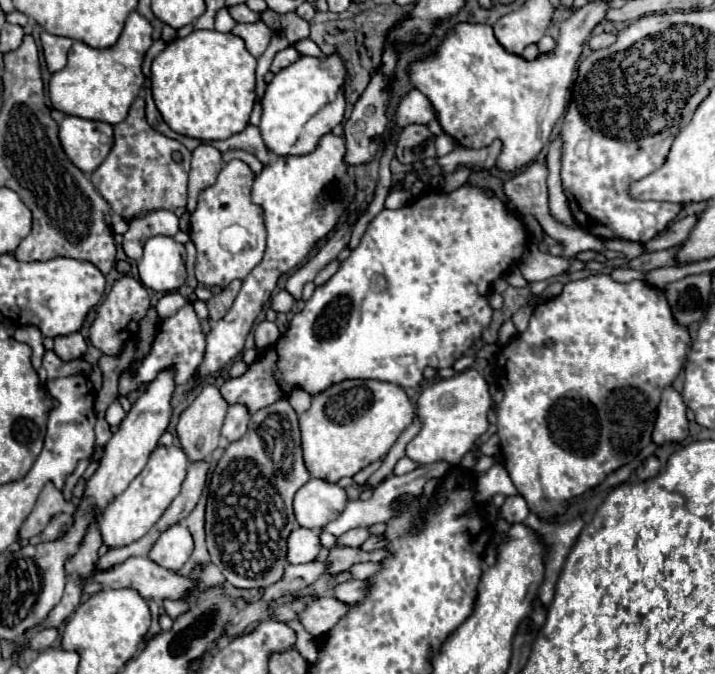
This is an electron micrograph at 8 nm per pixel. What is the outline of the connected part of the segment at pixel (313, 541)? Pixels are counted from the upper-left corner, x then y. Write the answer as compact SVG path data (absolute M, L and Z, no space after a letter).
M295 528L289 536L289 544L287 544L287 560L291 564L303 564L303 562L311 562L317 558L319 550L323 548L319 542L319 534L317 530L311 528Z

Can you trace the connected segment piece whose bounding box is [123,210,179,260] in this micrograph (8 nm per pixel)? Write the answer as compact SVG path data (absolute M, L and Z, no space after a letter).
M151 210L145 216L135 216L129 222L129 230L123 234L123 250L131 260L139 260L143 244L153 236L175 236L179 232L179 220L169 210Z

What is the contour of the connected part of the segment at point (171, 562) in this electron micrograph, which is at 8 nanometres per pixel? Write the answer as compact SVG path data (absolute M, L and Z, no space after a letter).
M175 524L159 536L159 540L153 544L149 552L149 558L159 566L177 572L191 556L191 550L193 550L193 538L189 530L181 524Z

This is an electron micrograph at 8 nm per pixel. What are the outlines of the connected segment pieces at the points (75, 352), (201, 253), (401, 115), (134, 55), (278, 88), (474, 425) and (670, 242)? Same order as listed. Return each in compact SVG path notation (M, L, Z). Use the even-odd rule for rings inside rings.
M75 332L71 336L61 336L61 338L55 338L53 352L63 362L71 362L71 360L77 360L77 358L83 358L85 356L87 342L85 342L85 338L79 332Z
M231 160L223 166L217 182L199 194L197 210L191 214L189 236L197 246L195 278L213 286L229 286L231 280L243 280L263 258L265 222L263 208L251 202L251 184L255 174L241 160Z
M411 90L397 108L397 122L401 126L409 124L429 124L435 120L435 110L425 94L419 90Z
M137 12L129 14L123 34L111 48L97 50L87 46L85 42L75 40L69 50L67 66L61 72L55 72L49 82L49 98L53 108L65 112L67 116L119 124L127 116L131 104L135 102L145 82L141 64L151 44L153 44L153 26L147 18L143 18Z
M333 52L327 58L301 56L291 66L279 70L263 96L261 136L269 150L279 156L311 154L319 140L329 134L345 114L345 62L341 54Z
M469 368L425 388L419 396L417 408L423 428L407 444L407 456L417 464L433 464L439 460L459 464L461 456L471 450L475 440L489 428L487 414L491 408L491 394L483 374L479 374L475 368Z
M693 214L693 216L687 216L683 220L671 222L663 232L659 232L651 242L645 244L647 252L657 252L657 250L665 250L665 248L683 244L689 238L689 234L691 234L697 218L699 218L699 214Z

